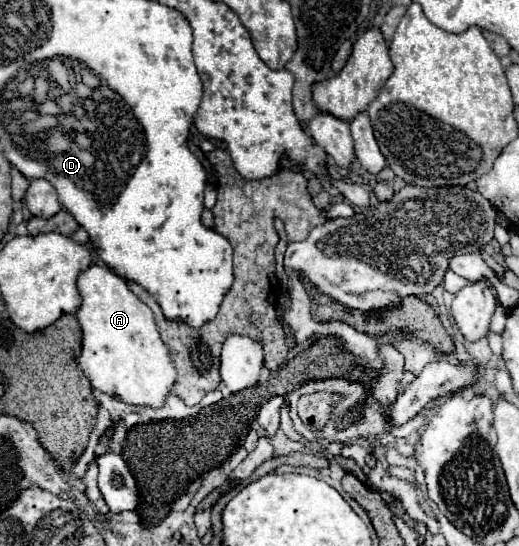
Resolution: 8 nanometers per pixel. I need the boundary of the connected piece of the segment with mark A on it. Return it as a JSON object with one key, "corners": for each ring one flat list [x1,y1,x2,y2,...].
{"corners":[[90,265,78,277,78,289,82,295,82,307,76,317,84,333,78,361,90,385,128,405,160,409,176,383,176,369,168,345,160,339,150,307,142,303,126,287,126,281,108,267]]}

